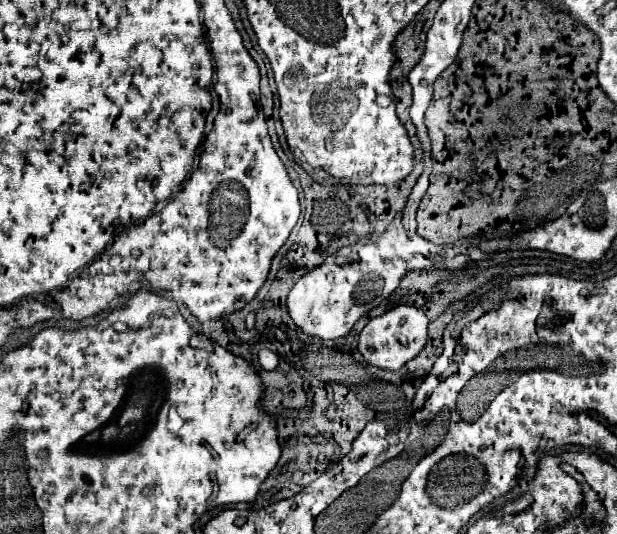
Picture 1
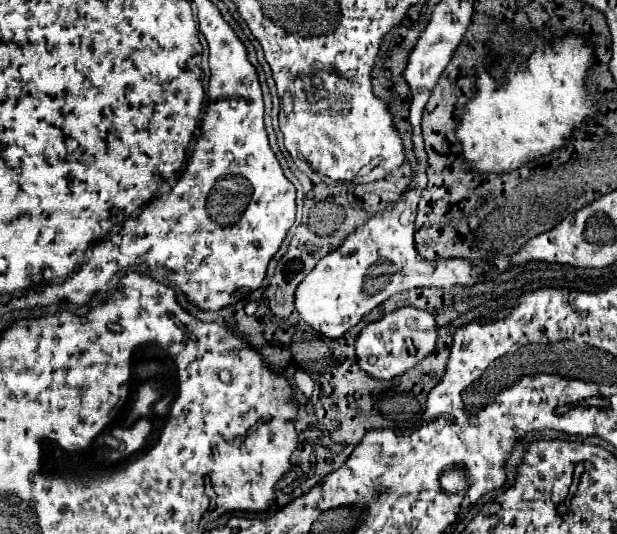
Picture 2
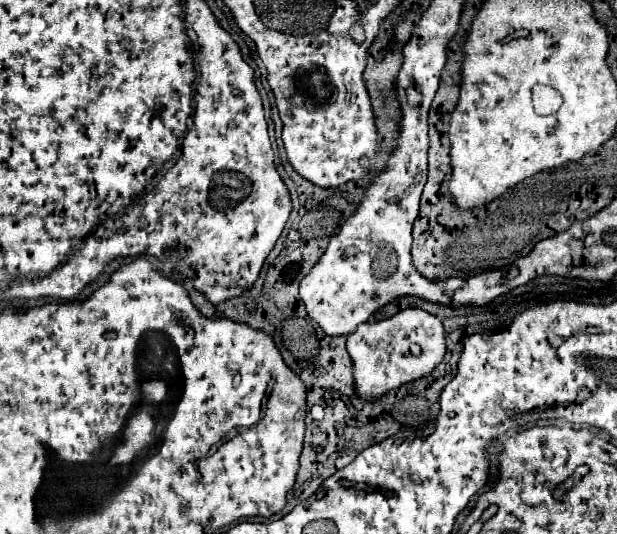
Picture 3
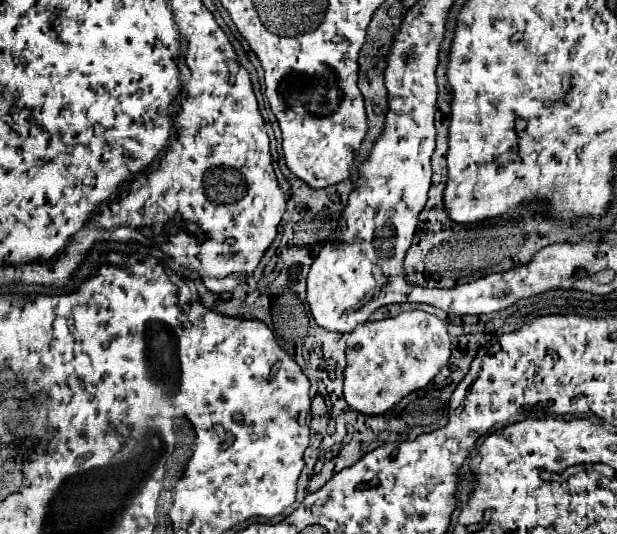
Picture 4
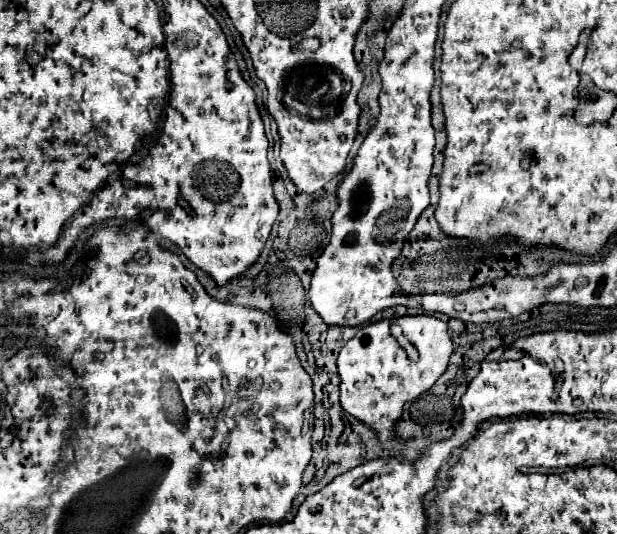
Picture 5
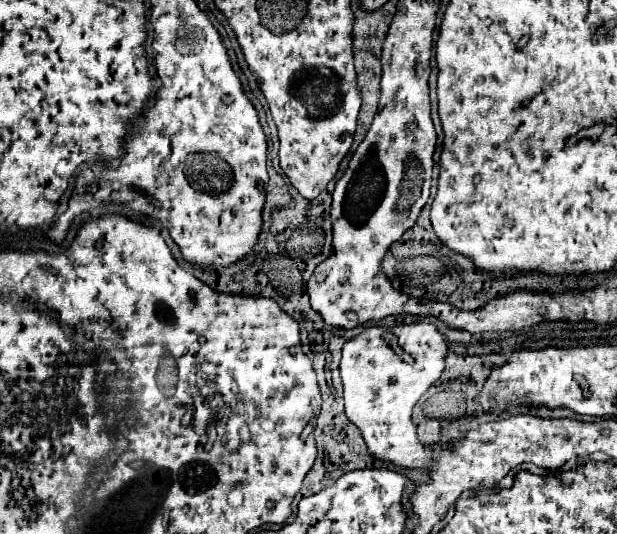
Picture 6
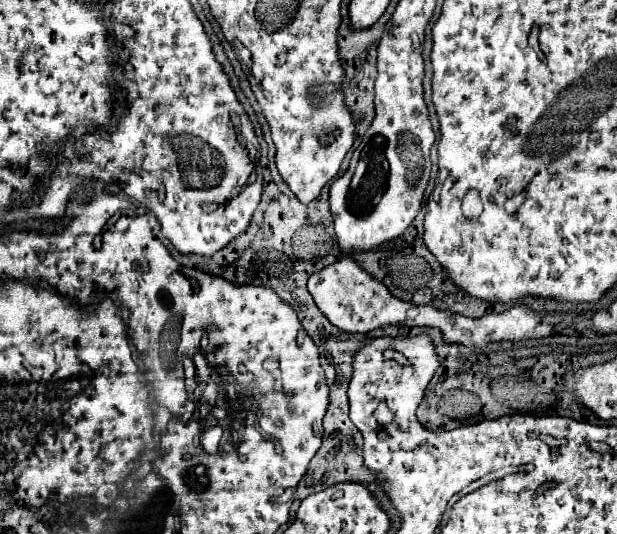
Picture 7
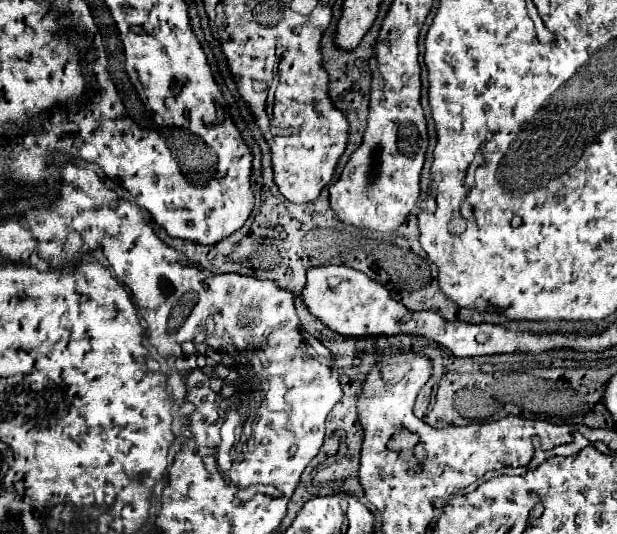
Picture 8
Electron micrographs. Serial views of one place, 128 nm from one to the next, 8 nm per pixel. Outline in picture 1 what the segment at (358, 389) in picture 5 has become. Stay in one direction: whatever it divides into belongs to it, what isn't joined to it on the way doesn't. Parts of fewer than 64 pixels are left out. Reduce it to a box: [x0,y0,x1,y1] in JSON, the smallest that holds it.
[358,304,428,370]

